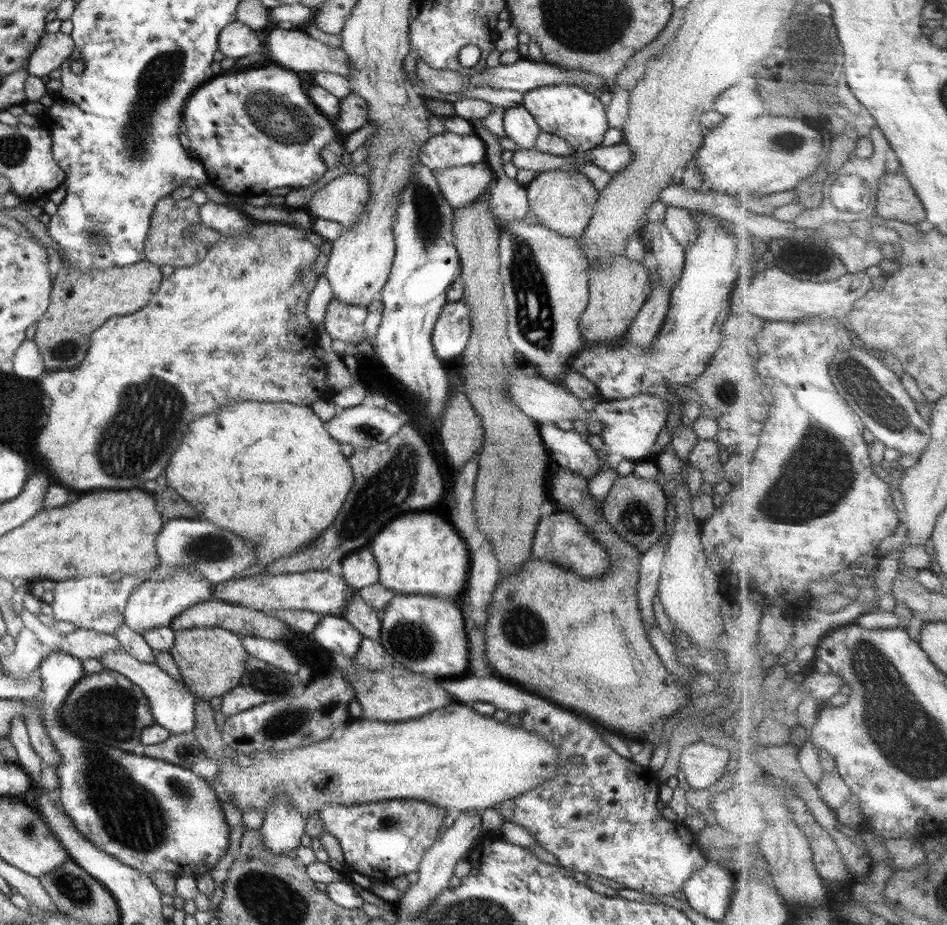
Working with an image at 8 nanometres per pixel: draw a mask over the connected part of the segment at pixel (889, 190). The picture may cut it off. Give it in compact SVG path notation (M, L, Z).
M903 171L882 176L877 214L884 220L903 220L917 225L928 220L928 209Z

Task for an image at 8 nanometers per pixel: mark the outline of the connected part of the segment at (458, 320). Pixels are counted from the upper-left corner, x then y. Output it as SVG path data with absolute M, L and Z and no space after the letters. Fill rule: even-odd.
M447 302L432 331L435 353L443 362L456 358L467 347L471 330L471 308L464 302Z

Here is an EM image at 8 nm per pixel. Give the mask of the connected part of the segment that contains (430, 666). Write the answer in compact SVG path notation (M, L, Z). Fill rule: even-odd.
M398 594L381 612L380 644L401 667L414 673L432 673L436 677L467 674L468 639L460 601L421 594Z

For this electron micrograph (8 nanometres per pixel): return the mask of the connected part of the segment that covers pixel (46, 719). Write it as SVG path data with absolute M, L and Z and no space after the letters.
M65 650L53 651L43 659L38 668L43 684L42 720L48 736L62 755L61 762L55 766L60 778L60 788L57 789L59 802L78 832L116 861L136 868L148 877L152 873L164 872L176 879L190 876L197 880L210 873L220 858L224 858L230 844L230 827L212 785L202 775L188 770L188 767L143 754L136 755L71 732L59 718L59 708L72 687L86 675L82 663Z

